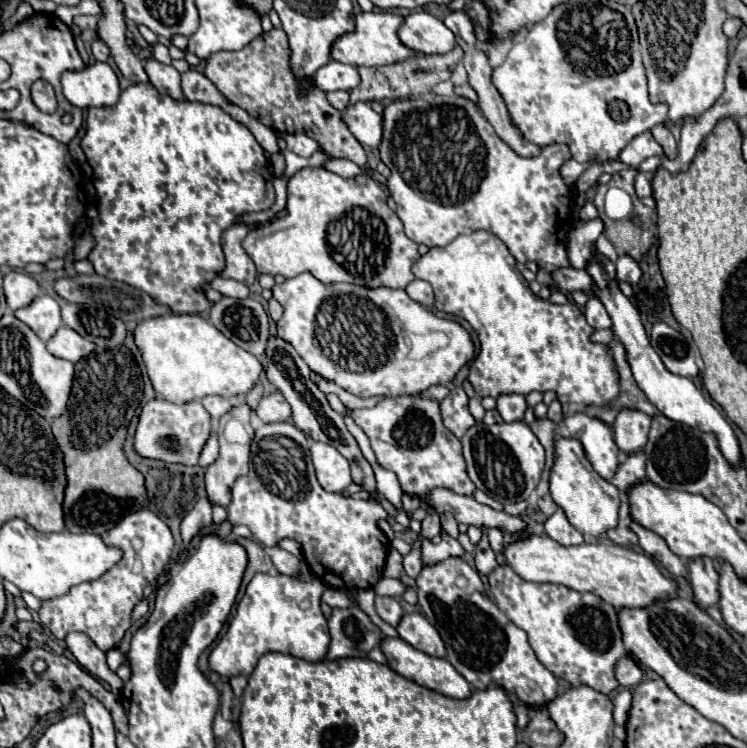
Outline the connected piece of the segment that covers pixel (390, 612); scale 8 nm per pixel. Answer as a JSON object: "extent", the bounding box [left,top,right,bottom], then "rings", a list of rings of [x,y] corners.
{"extent":[376,595,404,627],"rings":[[[376,595],[376,613],[386,621],[390,623],[392,627],[398,627],[404,611],[400,607],[400,603],[394,599],[394,597],[380,597]]]}

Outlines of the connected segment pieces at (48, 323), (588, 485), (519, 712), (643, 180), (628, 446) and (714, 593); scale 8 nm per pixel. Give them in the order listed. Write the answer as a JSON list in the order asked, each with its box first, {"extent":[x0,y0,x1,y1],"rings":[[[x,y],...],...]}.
[{"extent":[14,295,62,341],"rings":[[[38,295],[28,307],[18,309],[14,315],[26,323],[42,341],[50,341],[62,327],[60,303],[50,295]]]},{"extent":[550,439,620,539],"rings":[[[556,439],[556,461],[550,473],[550,493],[568,517],[568,521],[582,533],[594,539],[606,535],[608,529],[618,525],[618,507],[620,507],[620,493],[618,489],[602,479],[590,465],[584,455],[582,445],[576,439]]]},{"extent":[514,701,528,729],"rings":[[[514,701],[514,713],[516,713],[516,727],[524,729],[528,723],[528,707]]]},{"extent":[634,173,652,199],"rings":[[[638,173],[638,175],[636,175],[636,181],[634,181],[634,189],[636,189],[636,195],[638,195],[640,199],[644,199],[644,197],[650,197],[650,195],[652,195],[652,187],[650,187],[648,175],[644,175],[644,173]]]},{"extent":[614,409,652,455],"rings":[[[634,409],[620,411],[620,415],[616,417],[614,433],[616,433],[616,445],[624,455],[644,451],[648,441],[650,421],[652,419],[642,411],[634,411]]]},{"extent":[688,557,720,609],"rings":[[[708,557],[692,559],[688,579],[692,583],[694,603],[700,609],[708,609],[708,607],[718,605],[718,601],[720,601],[718,579],[720,579],[720,575],[718,575],[718,569],[714,567],[712,559],[708,559]]]}]

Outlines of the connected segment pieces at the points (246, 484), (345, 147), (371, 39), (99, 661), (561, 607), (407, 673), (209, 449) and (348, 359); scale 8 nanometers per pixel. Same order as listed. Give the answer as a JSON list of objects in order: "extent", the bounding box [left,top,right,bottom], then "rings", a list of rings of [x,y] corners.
[{"extent":[228,421,390,591],"rings":[[[290,421],[262,425],[256,431],[250,453],[250,473],[234,483],[232,503],[228,507],[228,521],[232,525],[246,525],[262,545],[274,547],[284,537],[298,541],[302,545],[302,555],[312,575],[328,587],[342,591],[372,589],[382,577],[386,555],[390,551],[390,541],[378,529],[376,521],[384,517],[386,511],[378,503],[344,497],[340,493],[328,493],[320,487],[312,467],[306,435]]]},{"extent":[204,29,368,169],"rings":[[[272,29],[266,37],[258,37],[240,51],[220,51],[206,61],[204,75],[236,105],[246,109],[252,117],[270,129],[286,133],[306,133],[312,137],[320,151],[330,159],[346,157],[360,169],[368,167],[368,157],[360,141],[350,133],[338,109],[334,109],[322,91],[314,91],[308,97],[298,93],[298,81],[290,71],[288,37],[282,29]]]},{"extent":[332,11,424,67],"rings":[[[372,11],[372,13],[360,13],[356,17],[356,31],[342,35],[338,41],[332,45],[332,59],[348,65],[366,65],[366,67],[380,67],[380,65],[392,65],[396,61],[404,61],[414,55],[424,55],[416,53],[414,49],[408,49],[406,45],[400,43],[398,29],[400,23],[404,21],[402,15],[394,15],[388,11]]]},{"extent":[66,633,122,695],"rings":[[[68,633],[66,637],[66,645],[72,651],[72,655],[76,657],[76,661],[94,677],[98,677],[100,681],[106,681],[112,689],[114,695],[120,693],[122,689],[122,679],[106,665],[106,653],[100,651],[94,641],[84,635],[84,633]]]},{"extent":[490,565,626,695],"rings":[[[498,565],[490,575],[490,591],[502,613],[520,629],[528,633],[540,663],[544,663],[556,677],[562,677],[572,687],[588,685],[604,695],[610,695],[620,683],[614,677],[618,659],[626,657],[622,631],[618,627],[618,609],[608,605],[594,593],[578,593],[564,585],[530,583],[518,577],[510,565]]]},{"extent":[382,637,472,699],"rings":[[[390,637],[382,641],[382,651],[384,651],[386,659],[388,659],[390,669],[394,669],[396,673],[400,673],[402,677],[406,677],[410,681],[416,681],[422,687],[428,687],[428,689],[432,689],[432,691],[436,691],[440,695],[452,697],[452,699],[468,699],[472,695],[472,685],[446,659],[430,657],[430,655],[414,649],[412,645],[408,645],[406,641],[390,639]]]},{"extent":[200,433,218,467],"rings":[[[212,433],[212,437],[208,439],[208,443],[204,445],[202,453],[200,453],[200,467],[208,467],[216,461],[218,457],[218,439],[216,439],[216,433]]]},{"extent":[272,273,474,397],"rings":[[[302,273],[282,285],[274,285],[272,293],[284,307],[284,315],[278,321],[278,335],[300,353],[314,373],[358,397],[416,395],[432,385],[448,385],[474,357],[468,331],[456,321],[442,319],[442,333],[446,333],[448,345],[420,361],[412,361],[408,355],[408,333],[394,311],[396,307],[416,305],[404,295],[404,289],[368,289],[350,283],[324,285],[310,273]]]}]

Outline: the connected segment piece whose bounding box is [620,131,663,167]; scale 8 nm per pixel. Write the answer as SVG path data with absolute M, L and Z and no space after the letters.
M642 133L638 137L634 137L626 149L620 153L620 159L630 165L630 167L636 167L640 165L644 159L648 157L654 157L654 155L662 155L663 149L658 145L658 141L652 137L652 133Z

